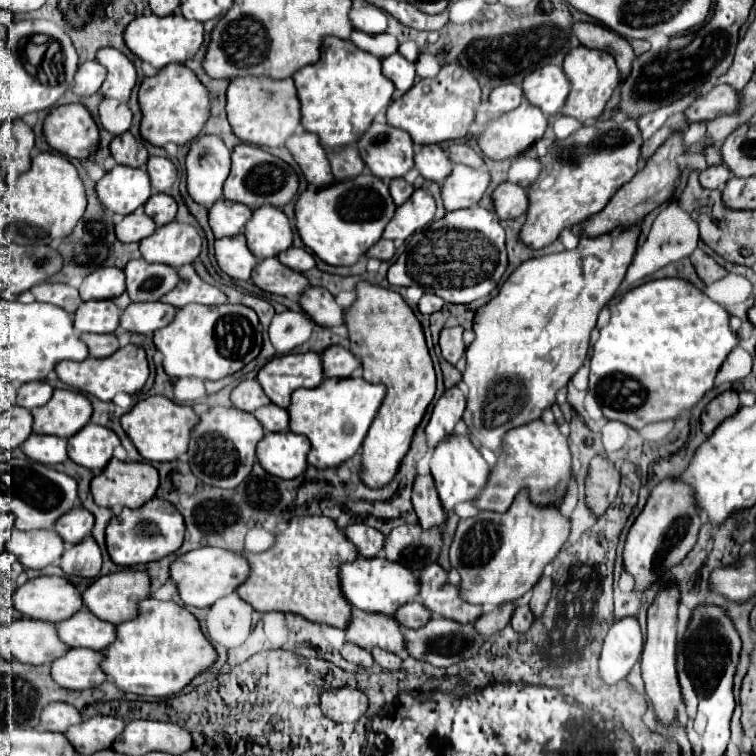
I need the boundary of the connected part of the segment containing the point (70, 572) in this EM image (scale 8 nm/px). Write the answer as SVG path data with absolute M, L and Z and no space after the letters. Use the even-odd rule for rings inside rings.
M89 536L83 542L65 548L59 566L67 576L95 578L101 570L101 550L97 542Z

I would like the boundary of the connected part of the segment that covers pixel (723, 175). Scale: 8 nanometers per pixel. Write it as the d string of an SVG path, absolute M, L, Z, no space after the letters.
M719 164L719 166L709 166L707 170L703 170L699 174L699 184L707 190L721 190L725 186L725 182L731 178L731 172L725 164Z

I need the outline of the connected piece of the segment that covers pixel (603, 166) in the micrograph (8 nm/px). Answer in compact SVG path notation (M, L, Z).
M595 120L595 124L581 126L565 140L553 142L547 154L539 158L543 164L539 178L527 188L529 210L521 226L521 242L531 250L541 250L555 242L563 228L601 212L613 194L637 174L641 144L643 138L633 120Z

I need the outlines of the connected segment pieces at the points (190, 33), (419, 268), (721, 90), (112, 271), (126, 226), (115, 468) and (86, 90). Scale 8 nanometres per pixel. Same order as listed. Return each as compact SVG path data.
M169 14L169 16L137 16L135 20L129 22L129 26L123 32L125 44L127 48L141 60L149 62L151 66L155 66L157 70L171 64L171 62L179 62L183 64L185 60L189 60L199 46L203 44L203 24L197 20L187 20L181 18L181 14Z
M471 206L471 208L465 208L465 210L447 212L441 220L431 222L423 230L415 232L407 240L405 252L395 260L395 264L391 264L387 278L389 278L391 286L419 286L423 292L435 294L435 296L443 298L445 302L471 304L479 298L489 296L497 288L505 268L507 268L505 230L501 228L499 218L485 208Z
M719 84L713 86L707 94L697 96L691 106L685 110L685 118L689 122L709 122L717 116L725 116L725 114L733 114L733 110L737 110L741 106L739 94L727 86L727 84Z
M99 268L79 286L83 300L109 300L125 292L125 274L119 268Z
M135 210L115 226L115 234L121 242L141 242L143 238L151 236L155 228L157 226L147 214L143 214L143 210Z
M111 458L105 470L91 480L91 494L105 508L139 508L155 496L157 486L159 474L151 464Z
M97 60L85 62L85 64L79 66L79 70L75 74L73 94L77 94L77 96L91 96L91 94L99 92L103 80L105 80L105 68Z

